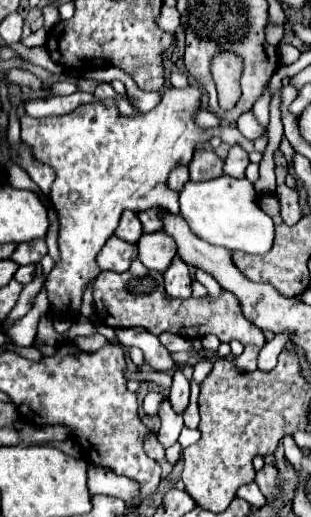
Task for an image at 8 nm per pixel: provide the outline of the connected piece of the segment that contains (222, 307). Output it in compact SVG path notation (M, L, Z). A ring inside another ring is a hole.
M138 258L132 262L130 270L118 272L100 272L94 282L94 312L96 320L110 326L110 328L126 328L126 326L144 326L152 334L172 332L184 338L202 338L204 334L214 334L222 342L240 340L244 344L242 356L238 356L236 366L240 370L254 372L258 368L258 354L266 344L264 332L256 328L246 316L242 314L242 306L238 298L226 290L216 300L204 298L184 298L184 300L170 300L164 302L164 279L162 273L148 270Z

